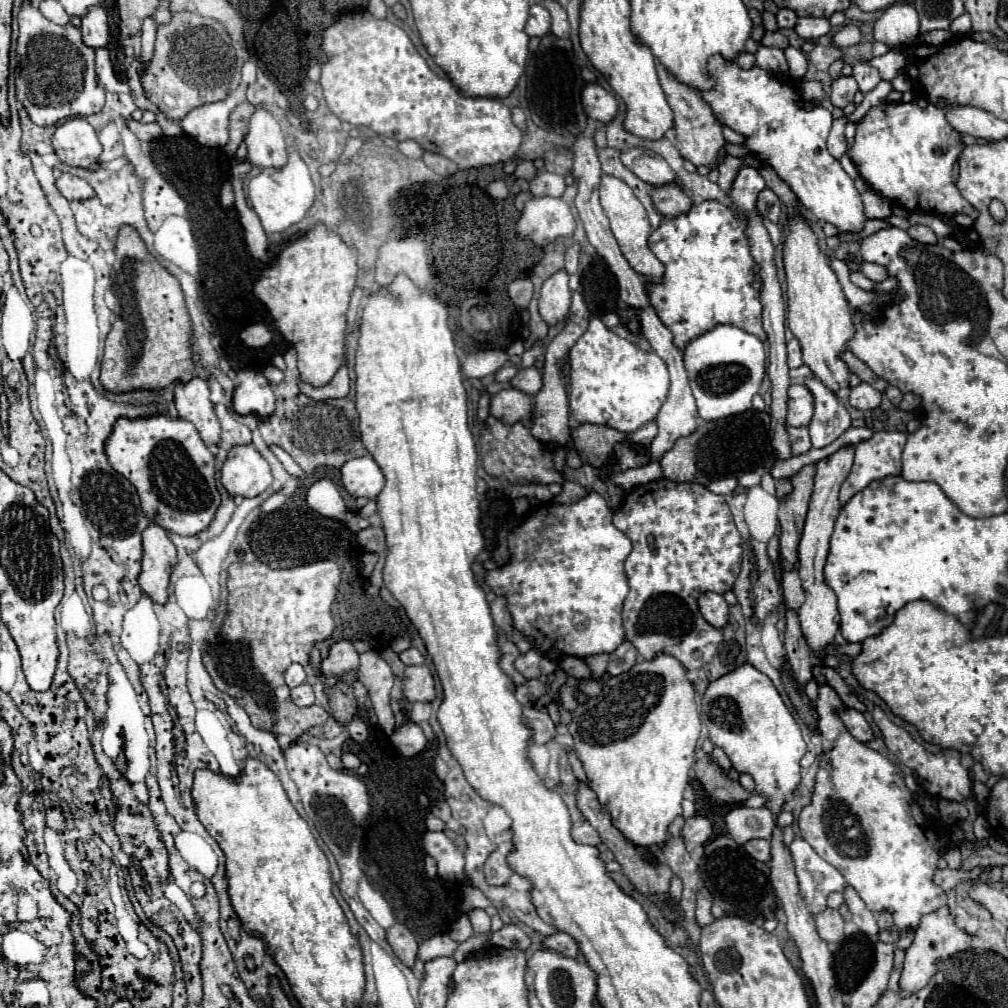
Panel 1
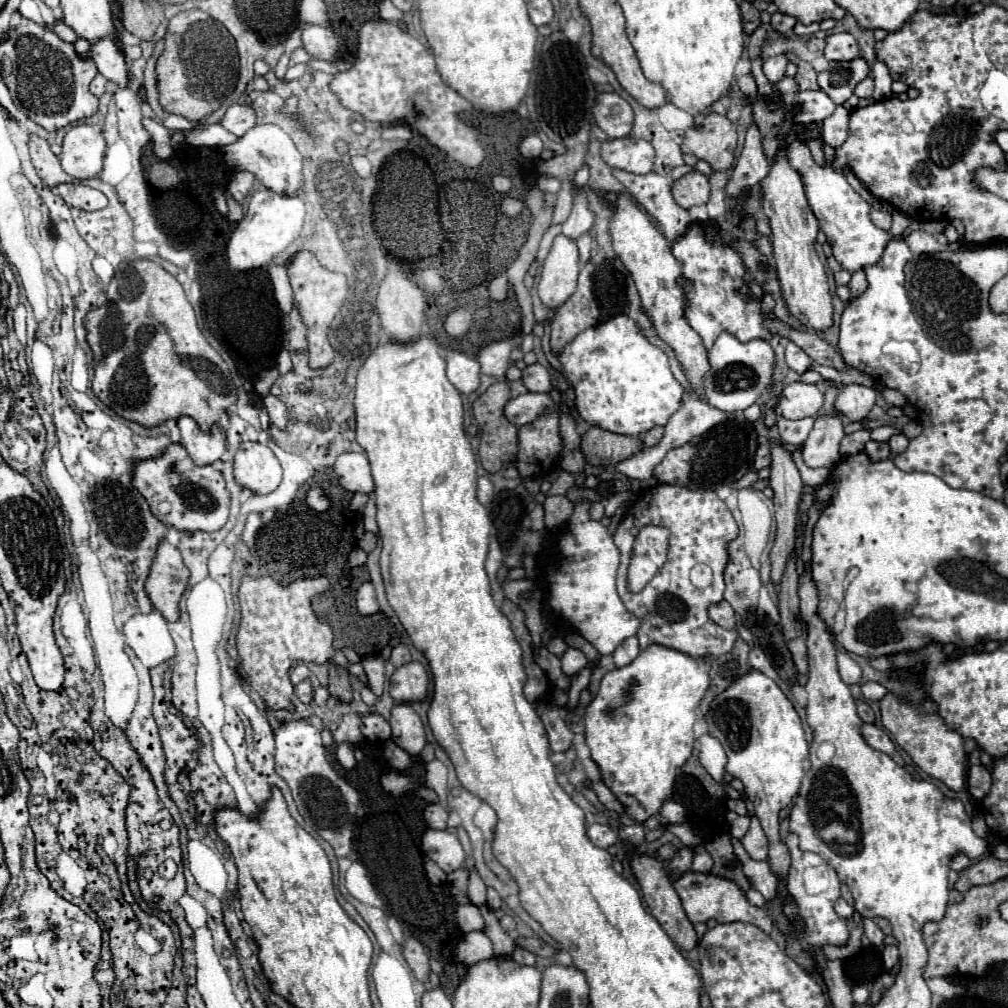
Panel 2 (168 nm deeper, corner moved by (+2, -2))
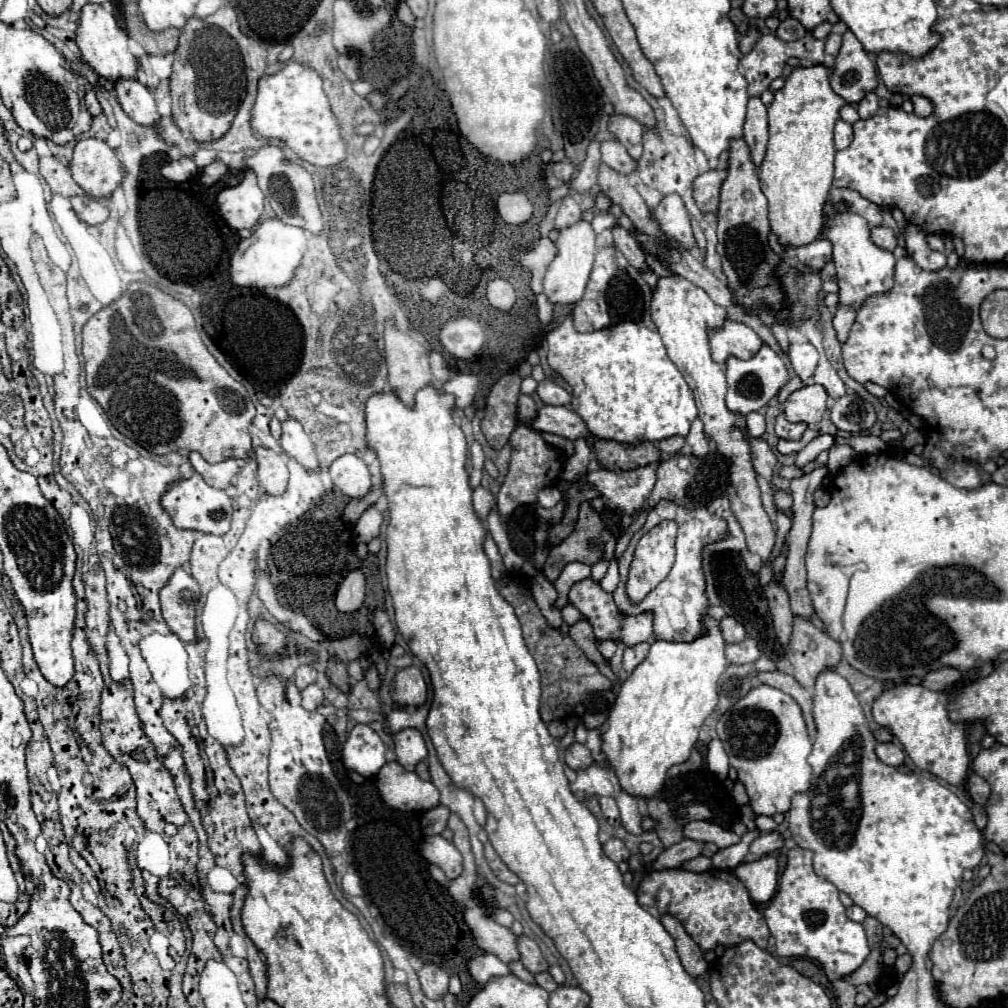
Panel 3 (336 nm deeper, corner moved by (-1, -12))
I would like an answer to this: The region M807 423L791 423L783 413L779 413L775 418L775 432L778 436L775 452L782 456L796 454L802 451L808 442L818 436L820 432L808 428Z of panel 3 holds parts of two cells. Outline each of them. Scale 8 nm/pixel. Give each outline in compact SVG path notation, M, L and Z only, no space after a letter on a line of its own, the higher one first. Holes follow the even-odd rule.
M779 413L778 416L775 418L775 432L776 436L779 438L785 439L795 439L802 437L804 431L808 428L807 423L798 422L798 423L791 423L788 421L783 413Z
M807 428L802 437L795 439L778 438L775 452L781 453L782 456L796 454L802 451L808 442L818 436L820 432Z

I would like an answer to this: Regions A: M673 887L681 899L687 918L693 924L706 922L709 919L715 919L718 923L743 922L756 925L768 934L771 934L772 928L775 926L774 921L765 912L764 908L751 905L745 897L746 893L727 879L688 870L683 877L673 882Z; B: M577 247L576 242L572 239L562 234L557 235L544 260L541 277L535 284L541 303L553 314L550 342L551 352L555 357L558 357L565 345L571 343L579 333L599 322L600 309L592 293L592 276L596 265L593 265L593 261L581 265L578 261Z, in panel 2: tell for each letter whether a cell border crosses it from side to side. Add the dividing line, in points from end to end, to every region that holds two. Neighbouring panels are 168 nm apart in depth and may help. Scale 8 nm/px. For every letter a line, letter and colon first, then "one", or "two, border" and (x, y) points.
A: one
B: two, border (581, 265), (577, 275), (577, 284), (571, 296), (552, 313)

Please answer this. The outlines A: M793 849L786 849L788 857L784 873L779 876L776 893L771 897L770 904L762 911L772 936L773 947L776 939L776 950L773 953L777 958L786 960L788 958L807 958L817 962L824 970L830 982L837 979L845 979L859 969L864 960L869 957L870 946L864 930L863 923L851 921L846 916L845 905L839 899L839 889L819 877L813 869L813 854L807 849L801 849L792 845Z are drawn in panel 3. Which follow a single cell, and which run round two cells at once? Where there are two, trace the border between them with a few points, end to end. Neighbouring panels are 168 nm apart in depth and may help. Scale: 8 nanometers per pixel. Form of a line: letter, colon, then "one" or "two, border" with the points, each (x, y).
A: one

